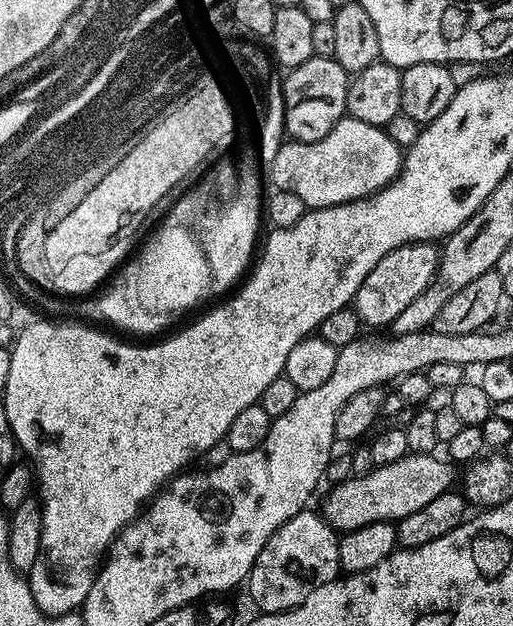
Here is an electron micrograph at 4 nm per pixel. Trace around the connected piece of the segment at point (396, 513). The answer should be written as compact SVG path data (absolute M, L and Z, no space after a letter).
M408 452L393 464L374 467L368 474L348 476L344 482L337 483L323 502L321 517L336 532L356 530L370 522L398 523L400 518L418 512L452 489L451 469L450 461L442 462L435 454Z

